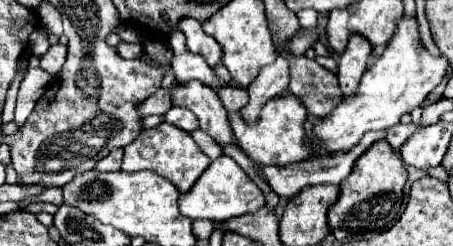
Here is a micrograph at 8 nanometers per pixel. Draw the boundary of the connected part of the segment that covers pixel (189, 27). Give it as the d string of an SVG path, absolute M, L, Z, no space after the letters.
M184 17L184 19L180 19L178 27L180 27L180 31L186 35L186 45L188 45L188 49L190 49L192 53L202 55L210 67L214 67L216 63L220 63L222 49L220 49L220 45L218 45L212 37L208 37L208 35L202 31L200 21L196 21L196 19L192 19L192 17Z

